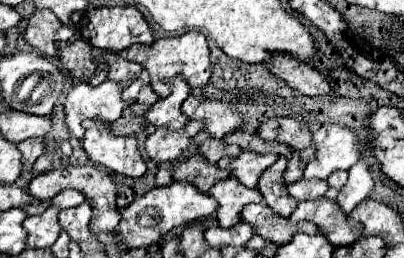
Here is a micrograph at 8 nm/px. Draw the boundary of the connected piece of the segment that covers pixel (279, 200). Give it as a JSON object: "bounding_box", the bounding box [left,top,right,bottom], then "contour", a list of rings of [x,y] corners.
{"bounding_box":[257,157,297,217],"contour":[[[279,157],[277,163],[273,163],[259,179],[257,189],[263,195],[265,203],[279,215],[279,217],[289,217],[295,209],[297,203],[293,203],[293,199],[289,199],[287,187],[283,183],[283,173],[287,169],[287,157]]]}

